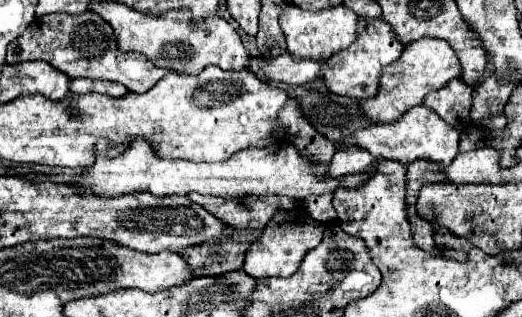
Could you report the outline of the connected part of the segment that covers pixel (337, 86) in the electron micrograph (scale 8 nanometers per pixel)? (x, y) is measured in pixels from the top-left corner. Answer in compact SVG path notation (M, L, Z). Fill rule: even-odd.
M360 17L358 19L358 37L356 41L332 55L326 65L322 79L326 81L328 89L336 95L346 95L346 97L358 97L358 99L368 99L374 97L380 89L380 73L382 67L386 67L398 60L404 47L400 47L400 41L396 41L396 35L392 33L392 27L382 21L382 19L370 19L370 17Z

